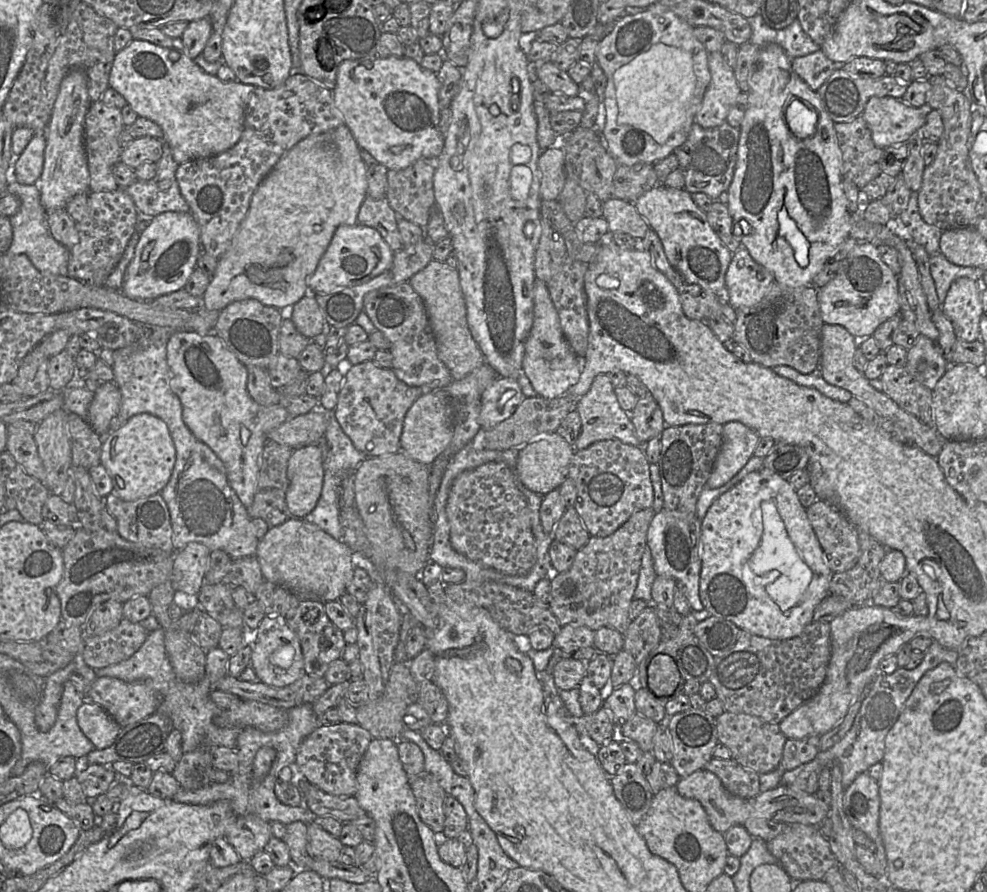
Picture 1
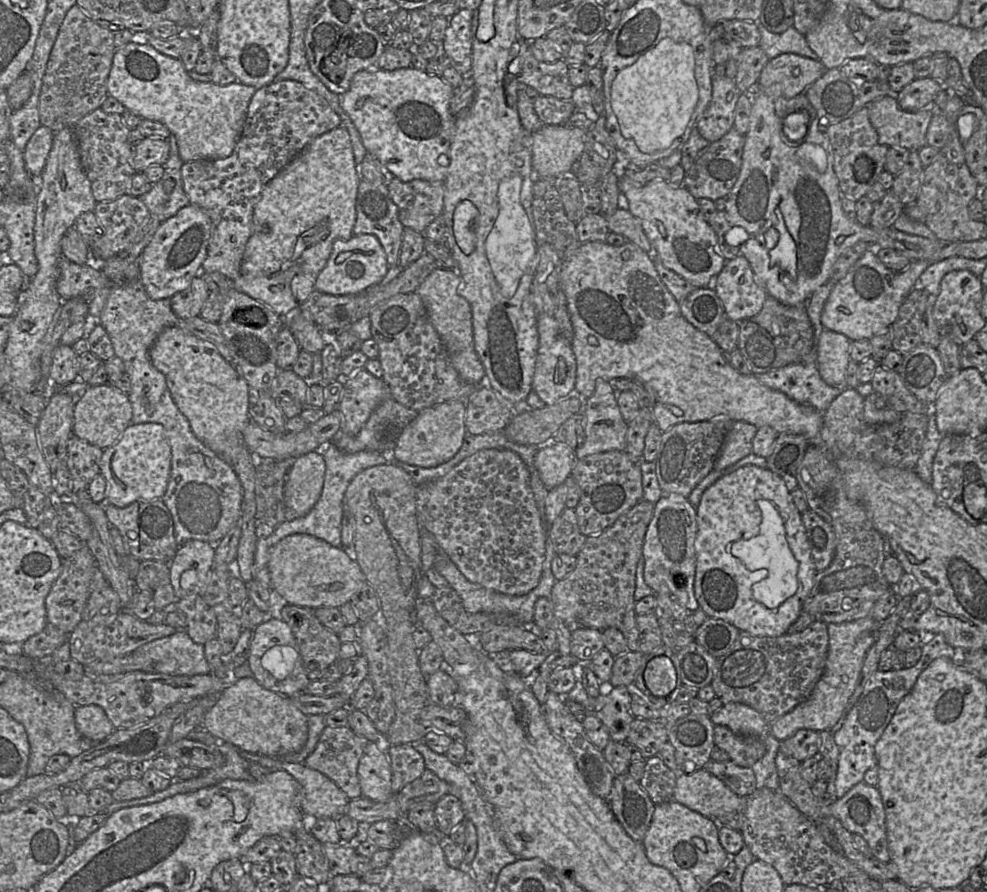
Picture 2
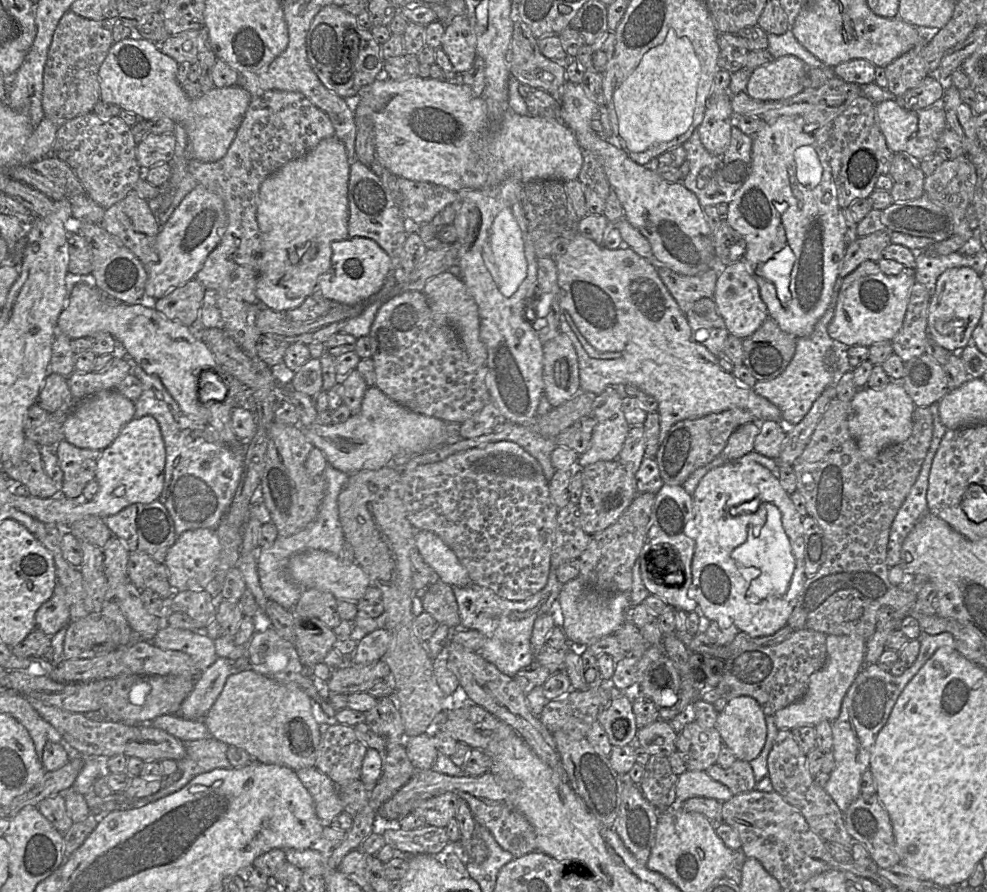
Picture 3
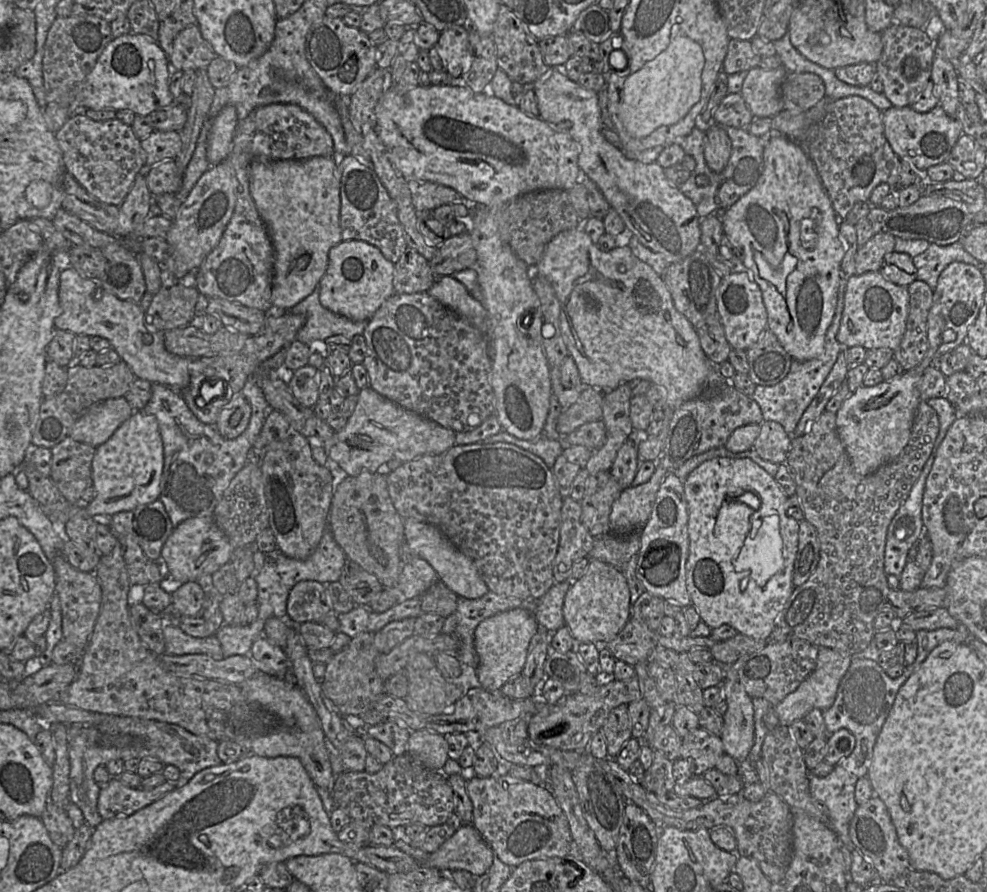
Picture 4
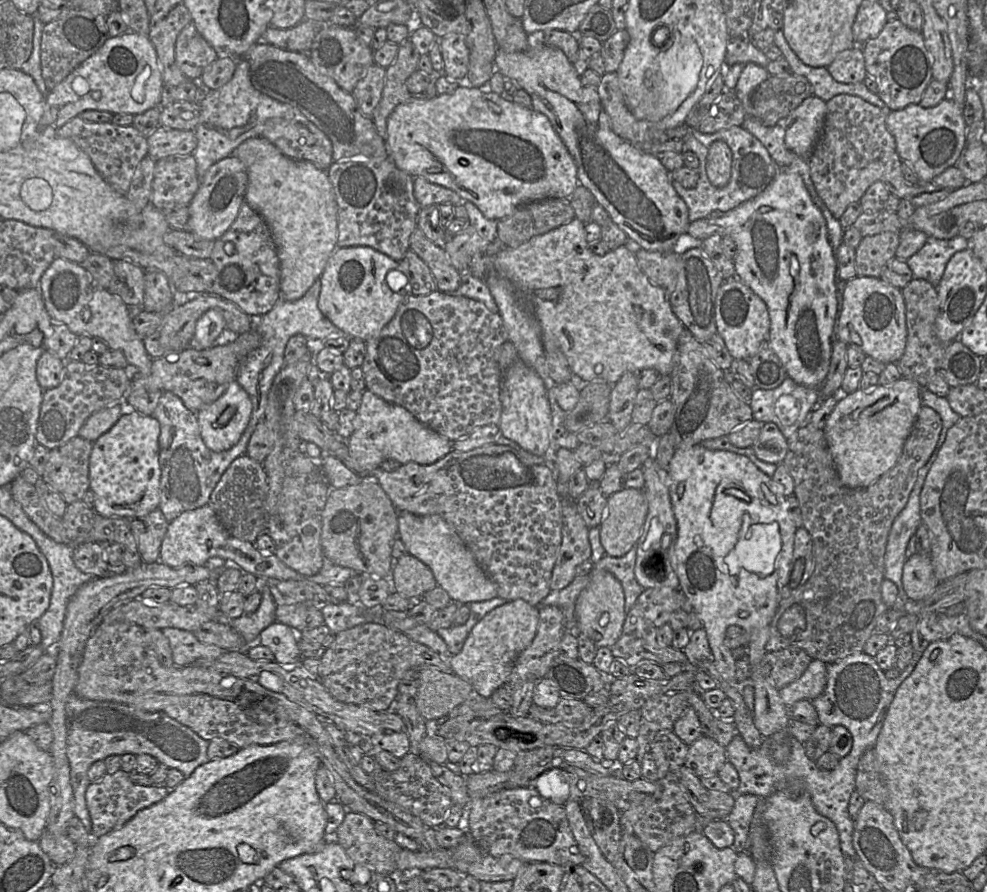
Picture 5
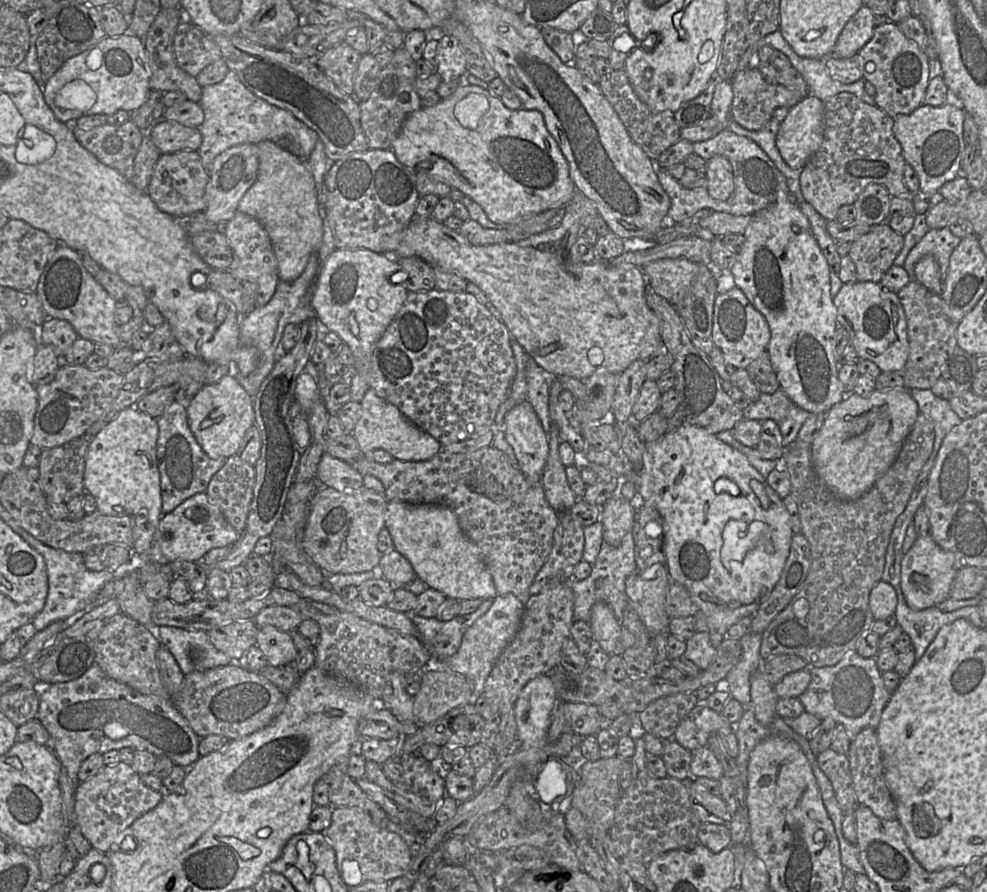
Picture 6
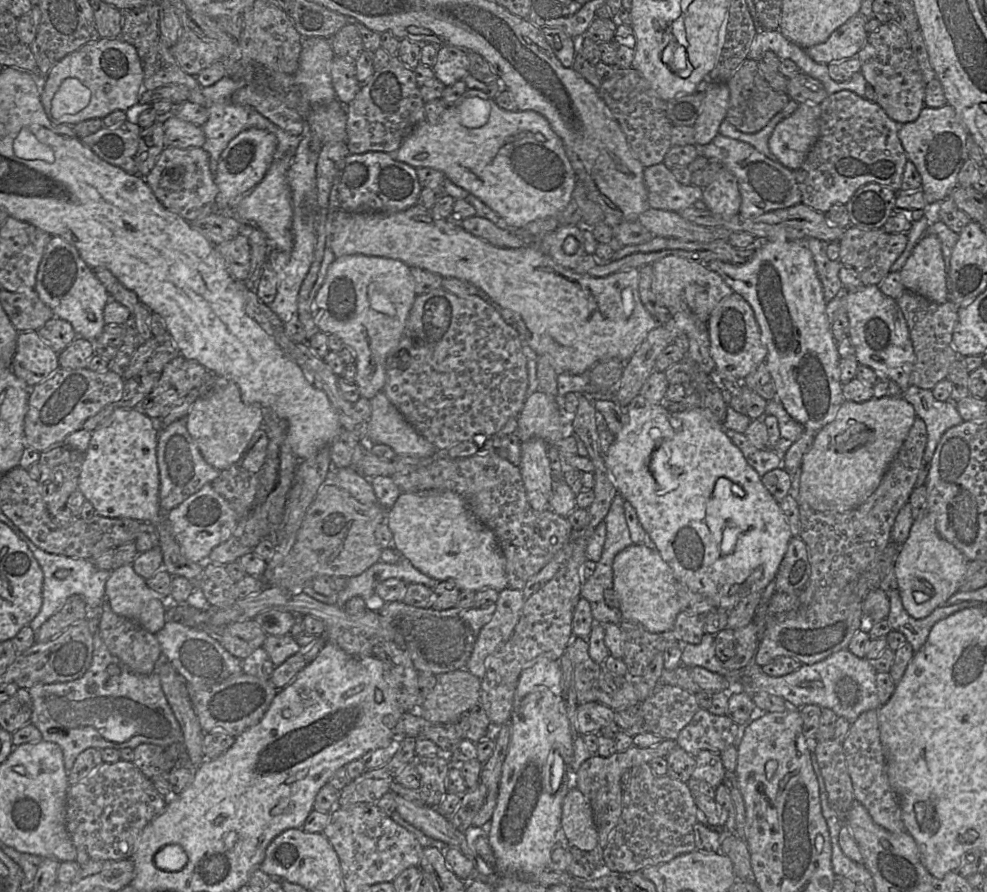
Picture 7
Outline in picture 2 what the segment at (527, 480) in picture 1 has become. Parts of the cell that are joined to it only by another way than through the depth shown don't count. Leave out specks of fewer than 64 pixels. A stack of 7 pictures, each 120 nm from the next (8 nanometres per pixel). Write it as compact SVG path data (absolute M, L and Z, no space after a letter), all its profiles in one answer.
M554 441L545 444L537 451L534 464L542 483L551 490L565 483L576 460L575 451L569 445Z

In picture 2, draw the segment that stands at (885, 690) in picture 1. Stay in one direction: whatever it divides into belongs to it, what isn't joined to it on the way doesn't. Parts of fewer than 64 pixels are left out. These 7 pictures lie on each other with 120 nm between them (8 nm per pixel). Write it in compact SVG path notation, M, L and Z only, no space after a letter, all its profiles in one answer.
M942 634L923 639L919 661L910 668L901 670L877 670L866 684L858 701L847 713L845 720L834 734L839 748L838 770L835 777L835 797L842 798L853 786L864 781L865 773L877 766L875 745L890 723L901 700L912 690L921 672L939 657L957 659L959 651L948 644Z

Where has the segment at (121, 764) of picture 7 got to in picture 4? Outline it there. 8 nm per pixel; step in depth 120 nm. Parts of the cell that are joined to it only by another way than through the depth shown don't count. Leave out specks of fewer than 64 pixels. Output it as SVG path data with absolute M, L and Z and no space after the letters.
M111 777L100 787L97 802L98 813L102 820L129 816L175 788L175 783L166 780L151 790L130 788L125 786L118 777Z

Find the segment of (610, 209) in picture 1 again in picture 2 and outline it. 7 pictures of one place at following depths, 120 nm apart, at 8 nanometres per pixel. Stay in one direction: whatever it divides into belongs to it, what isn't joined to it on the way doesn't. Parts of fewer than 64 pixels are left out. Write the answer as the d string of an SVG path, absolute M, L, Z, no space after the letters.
M620 206L606 218L611 232L624 236L628 241L635 243L648 254L653 252L653 247L643 230L640 220L626 207Z

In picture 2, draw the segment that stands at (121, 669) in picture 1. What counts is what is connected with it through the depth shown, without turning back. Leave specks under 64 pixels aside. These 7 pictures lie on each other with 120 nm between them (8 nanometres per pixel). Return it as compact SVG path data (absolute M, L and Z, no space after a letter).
M185 628L172 635L141 646L141 652L152 661L152 673L196 674L211 673L203 644L196 643Z

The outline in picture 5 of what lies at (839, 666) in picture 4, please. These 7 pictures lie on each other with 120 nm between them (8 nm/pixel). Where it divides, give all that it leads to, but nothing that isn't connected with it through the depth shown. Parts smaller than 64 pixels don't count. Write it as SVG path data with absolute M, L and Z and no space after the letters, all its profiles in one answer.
M812 660L803 675L779 691L787 708L800 700L814 700L825 690L827 684L827 664Z

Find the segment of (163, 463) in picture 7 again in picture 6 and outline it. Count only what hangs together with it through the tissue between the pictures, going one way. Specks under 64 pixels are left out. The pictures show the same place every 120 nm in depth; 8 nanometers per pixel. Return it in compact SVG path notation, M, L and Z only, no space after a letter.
M175 400L157 418L157 464L163 514L170 513L186 499L206 492L212 477L225 465L227 459L211 459L197 442L188 424L186 401Z

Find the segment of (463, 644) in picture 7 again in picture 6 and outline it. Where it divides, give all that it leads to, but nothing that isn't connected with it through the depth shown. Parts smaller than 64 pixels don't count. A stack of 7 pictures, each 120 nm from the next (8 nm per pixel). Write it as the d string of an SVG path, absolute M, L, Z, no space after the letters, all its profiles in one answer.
M489 598L472 613L458 615L449 621L442 621L438 617L422 617L412 613L409 617L419 630L422 643L437 660L452 657L459 650L466 631L494 604L495 599Z

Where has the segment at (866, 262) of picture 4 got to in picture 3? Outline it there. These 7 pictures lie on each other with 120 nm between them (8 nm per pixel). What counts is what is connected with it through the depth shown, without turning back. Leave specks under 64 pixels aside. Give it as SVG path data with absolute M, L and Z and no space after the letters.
M876 231L870 235L858 237L848 244L840 266L839 277L846 277L864 261L877 262L882 257L883 250L891 243L890 232Z

